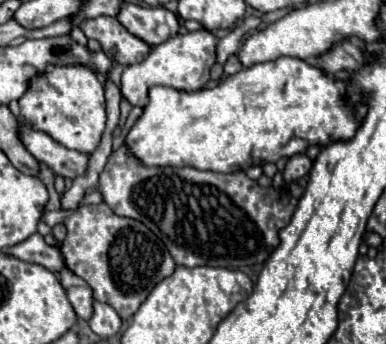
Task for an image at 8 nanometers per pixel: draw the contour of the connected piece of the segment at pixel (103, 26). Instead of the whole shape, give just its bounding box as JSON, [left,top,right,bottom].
[80,16,152,66]

